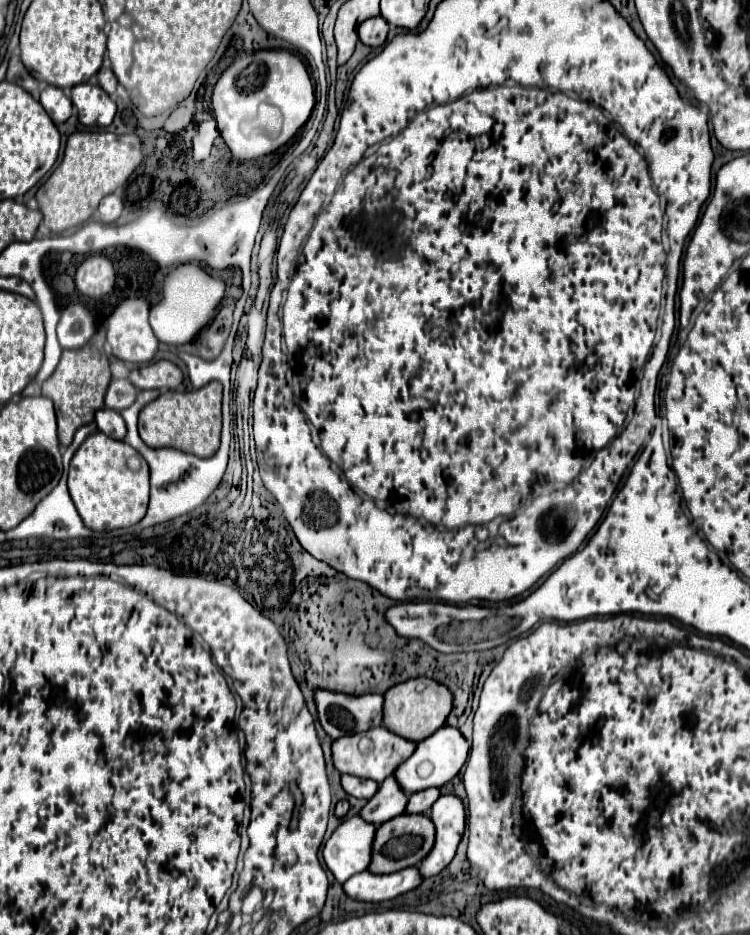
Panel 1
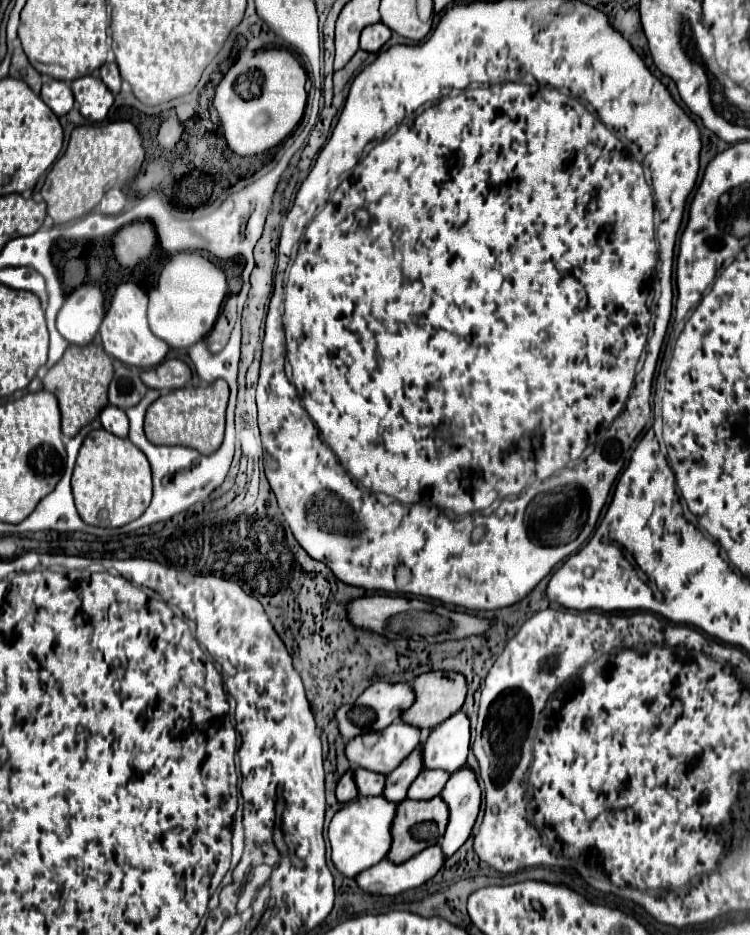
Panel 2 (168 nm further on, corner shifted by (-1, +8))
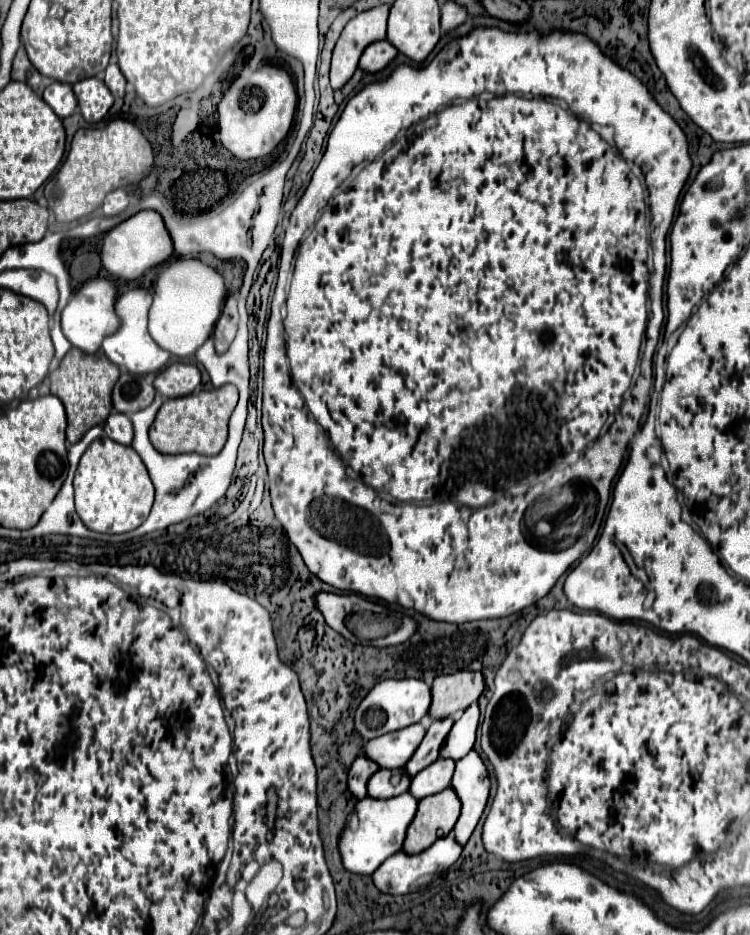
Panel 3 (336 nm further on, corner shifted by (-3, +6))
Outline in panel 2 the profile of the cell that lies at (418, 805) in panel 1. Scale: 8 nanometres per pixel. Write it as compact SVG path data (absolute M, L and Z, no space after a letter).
M425 769L425 771L421 771L421 773L417 775L417 779L411 783L407 797L409 797L409 799L417 799L417 801L433 799L433 797L437 797L437 795L443 791L447 779L449 779L449 773L445 773L445 771L441 771L441 769L435 769L435 771Z

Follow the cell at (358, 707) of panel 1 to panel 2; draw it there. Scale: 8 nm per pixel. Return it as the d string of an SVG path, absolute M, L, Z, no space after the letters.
M373 683L369 689L365 689L365 693L359 695L355 705L341 705L335 713L335 721L337 721L337 729L343 735L345 741L357 737L357 735L365 735L371 731L381 731L387 725L391 725L395 719L399 719L401 711L405 711L407 707L413 705L413 689L409 683Z

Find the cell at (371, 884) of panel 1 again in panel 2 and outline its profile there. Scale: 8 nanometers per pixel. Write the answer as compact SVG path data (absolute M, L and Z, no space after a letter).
M433 845L401 865L383 859L377 865L361 871L355 881L361 889L373 895L399 895L429 881L441 869L443 861L445 857L441 855L441 847Z

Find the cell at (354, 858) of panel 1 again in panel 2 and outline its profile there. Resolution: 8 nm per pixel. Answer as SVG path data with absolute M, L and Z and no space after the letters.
M357 797L345 807L341 807L329 825L329 843L331 843L331 861L339 873L345 877L355 877L363 869L377 865L385 859L391 847L391 821L395 815L395 803L385 797Z

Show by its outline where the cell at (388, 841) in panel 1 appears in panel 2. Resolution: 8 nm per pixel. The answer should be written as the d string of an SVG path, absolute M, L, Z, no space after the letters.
M433 797L429 801L405 799L403 803L399 803L397 805L397 817L393 819L393 829L391 829L393 845L391 845L389 853L387 853L387 859L399 865L399 863L411 859L413 855L421 853L423 849L427 849L431 845L437 845L437 841L445 833L447 817L449 817L449 811L447 811L447 805L443 803L441 797Z

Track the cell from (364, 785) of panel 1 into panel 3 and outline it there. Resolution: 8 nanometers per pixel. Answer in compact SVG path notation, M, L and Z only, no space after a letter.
M379 769L367 785L367 791L375 799L387 799L397 797L405 793L411 785L411 777L405 769Z

